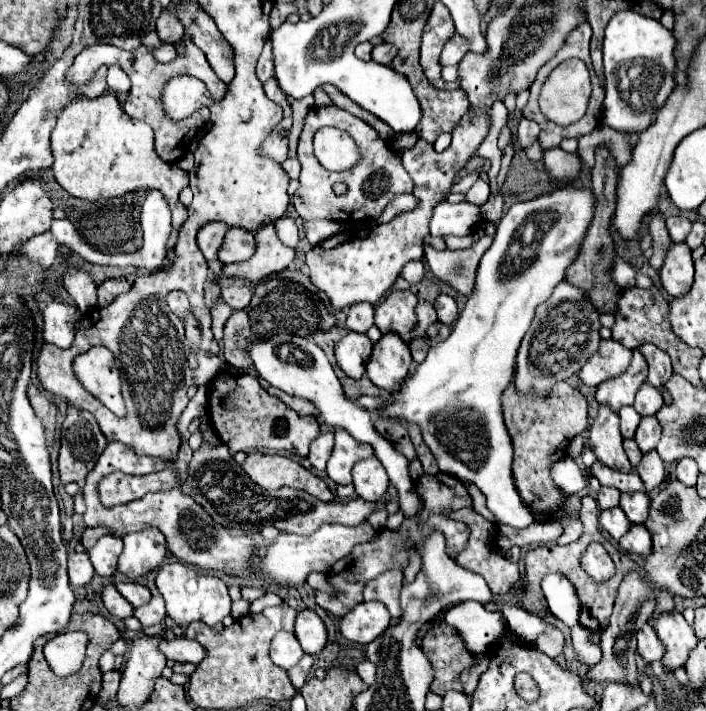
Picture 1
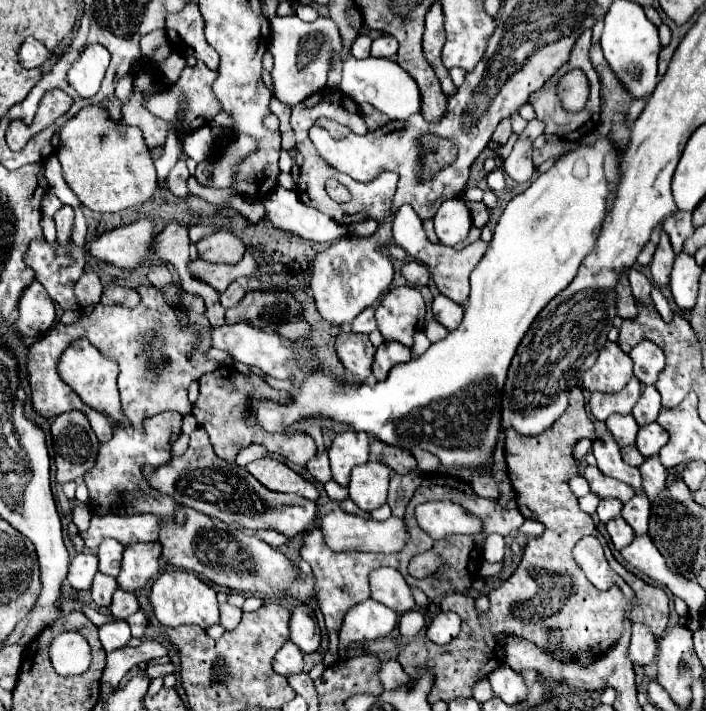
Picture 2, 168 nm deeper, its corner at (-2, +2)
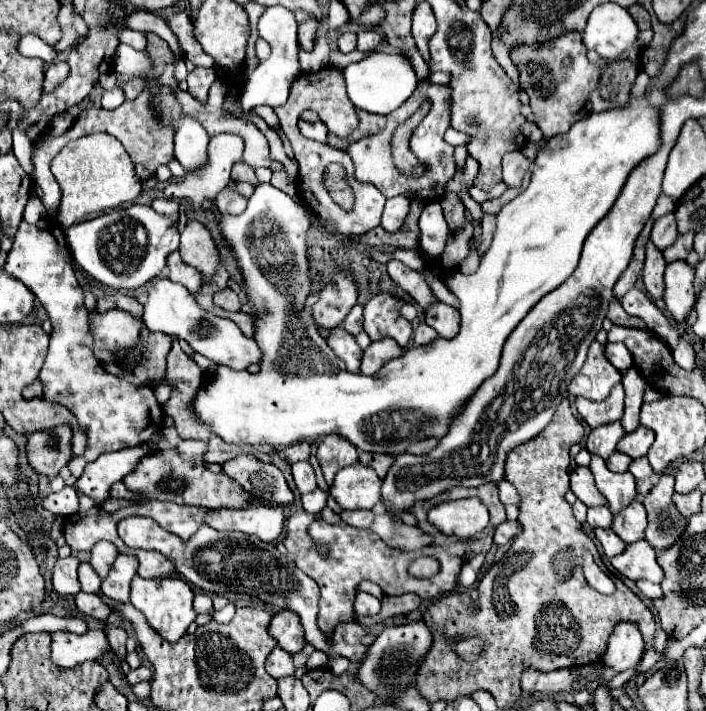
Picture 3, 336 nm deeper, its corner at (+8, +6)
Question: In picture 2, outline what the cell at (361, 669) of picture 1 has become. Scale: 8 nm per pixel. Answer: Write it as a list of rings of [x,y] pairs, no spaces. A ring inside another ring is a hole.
[[[387,660],[387,662],[383,662],[381,672],[379,672],[379,678],[381,678],[385,690],[397,690],[397,688],[401,688],[403,684],[407,684],[407,686],[411,684],[411,682],[409,682],[409,676],[403,672],[403,668],[401,668],[401,664],[399,664],[397,660]]]

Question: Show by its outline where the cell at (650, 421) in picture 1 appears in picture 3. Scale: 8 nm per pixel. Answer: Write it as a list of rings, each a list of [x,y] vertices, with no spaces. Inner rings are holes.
[[[639,426],[637,430],[625,434],[625,436],[619,440],[617,450],[629,454],[631,458],[641,458],[641,456],[647,454],[647,450],[651,448],[653,440],[655,440],[653,430],[651,430],[651,428],[645,428],[645,426]]]

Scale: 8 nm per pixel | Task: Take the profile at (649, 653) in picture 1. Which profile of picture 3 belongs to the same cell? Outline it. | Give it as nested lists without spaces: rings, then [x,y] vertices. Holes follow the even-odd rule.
[[[619,622],[607,644],[607,652],[603,654],[603,664],[611,666],[615,672],[623,672],[635,668],[641,662],[645,644],[635,622]]]

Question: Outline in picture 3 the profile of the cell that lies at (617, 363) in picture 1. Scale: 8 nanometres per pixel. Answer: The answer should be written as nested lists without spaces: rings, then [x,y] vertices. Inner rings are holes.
[[[597,340],[589,346],[589,356],[579,374],[569,382],[569,394],[589,400],[605,400],[611,388],[621,382],[621,372],[607,360],[605,346]]]

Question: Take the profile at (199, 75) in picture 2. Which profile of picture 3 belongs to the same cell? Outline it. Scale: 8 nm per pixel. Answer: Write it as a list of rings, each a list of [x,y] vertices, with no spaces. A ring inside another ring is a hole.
[[[195,68],[193,72],[189,72],[187,76],[187,92],[199,100],[201,104],[207,102],[207,96],[209,96],[209,88],[211,84],[215,82],[215,70],[213,68]]]

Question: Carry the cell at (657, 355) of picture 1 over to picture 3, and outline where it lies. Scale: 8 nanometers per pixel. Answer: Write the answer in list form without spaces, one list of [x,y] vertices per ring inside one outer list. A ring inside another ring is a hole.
[[[605,344],[605,354],[609,358],[609,362],[619,370],[619,372],[627,372],[629,368],[633,368],[633,358],[629,354],[629,350],[625,350],[625,346],[619,344]]]

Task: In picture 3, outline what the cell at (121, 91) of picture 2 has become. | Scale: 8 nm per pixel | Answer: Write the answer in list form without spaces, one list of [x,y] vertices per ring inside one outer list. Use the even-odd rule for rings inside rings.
[[[113,88],[113,90],[105,90],[105,94],[103,94],[103,100],[101,100],[101,104],[103,104],[103,108],[117,108],[117,106],[121,106],[125,102],[125,94],[123,94],[123,90],[121,88]]]

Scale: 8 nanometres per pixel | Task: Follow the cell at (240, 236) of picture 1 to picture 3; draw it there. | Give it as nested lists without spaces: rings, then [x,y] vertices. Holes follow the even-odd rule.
[[[187,220],[187,224],[181,228],[179,252],[183,262],[195,266],[207,282],[211,282],[213,274],[221,266],[219,248],[211,232],[199,220]]]

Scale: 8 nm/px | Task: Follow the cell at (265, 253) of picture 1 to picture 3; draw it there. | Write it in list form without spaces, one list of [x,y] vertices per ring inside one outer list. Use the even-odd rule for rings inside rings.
[[[179,252],[169,254],[167,264],[169,264],[169,278],[171,278],[173,282],[183,284],[191,294],[195,294],[195,292],[201,290],[201,286],[203,286],[203,276],[201,276],[201,272],[199,272],[197,268],[193,268],[193,266],[185,264],[185,262],[181,260]]]

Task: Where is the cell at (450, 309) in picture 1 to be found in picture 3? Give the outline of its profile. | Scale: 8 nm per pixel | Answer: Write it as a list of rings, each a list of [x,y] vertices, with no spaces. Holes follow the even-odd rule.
[[[433,302],[425,310],[425,322],[437,330],[439,336],[443,338],[453,338],[459,330],[459,312],[443,302]]]

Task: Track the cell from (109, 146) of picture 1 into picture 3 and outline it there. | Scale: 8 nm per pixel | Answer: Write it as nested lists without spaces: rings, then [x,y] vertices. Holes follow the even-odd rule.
[[[87,134],[79,140],[71,140],[53,158],[51,172],[57,178],[63,192],[57,216],[63,228],[73,226],[85,218],[85,210],[69,210],[69,202],[101,202],[101,212],[105,212],[125,202],[133,202],[142,192],[131,156],[125,152],[121,142],[111,134]]]

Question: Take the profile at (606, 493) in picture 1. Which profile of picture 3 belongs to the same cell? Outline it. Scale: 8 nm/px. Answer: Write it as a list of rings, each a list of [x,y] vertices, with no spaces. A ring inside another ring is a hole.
[[[593,506],[587,510],[587,524],[593,528],[609,528],[613,522],[613,514],[607,506]]]

